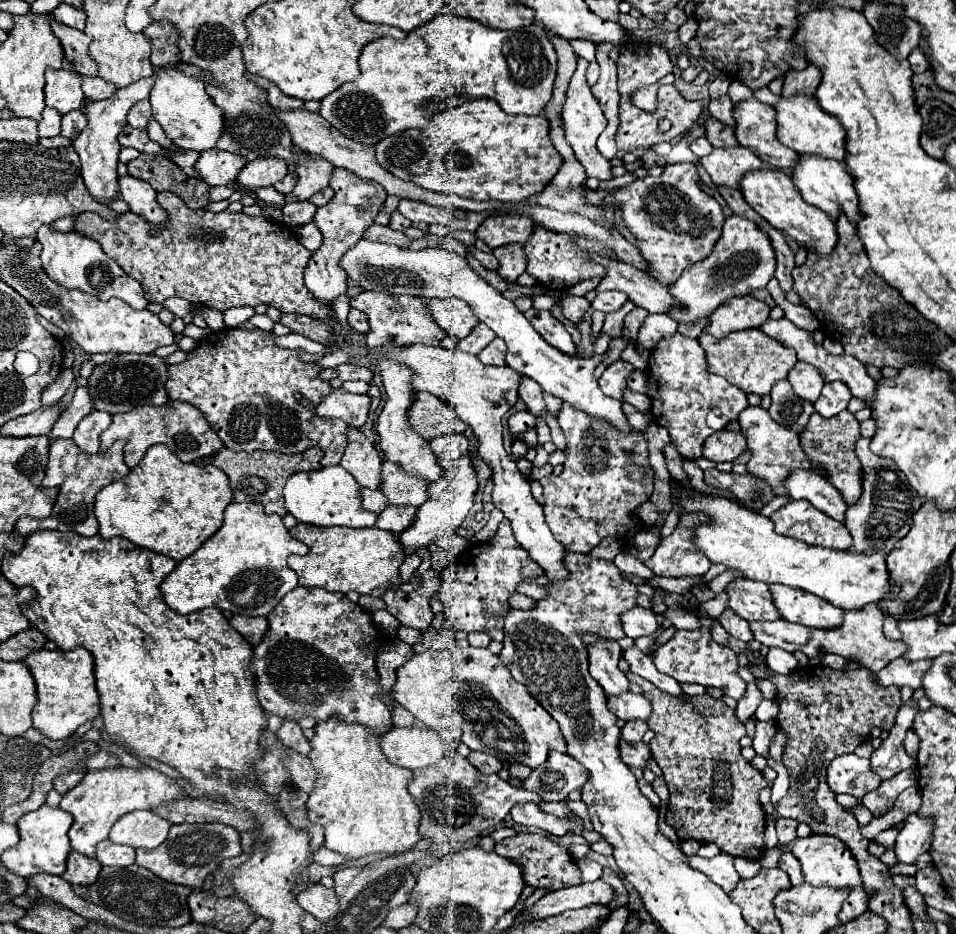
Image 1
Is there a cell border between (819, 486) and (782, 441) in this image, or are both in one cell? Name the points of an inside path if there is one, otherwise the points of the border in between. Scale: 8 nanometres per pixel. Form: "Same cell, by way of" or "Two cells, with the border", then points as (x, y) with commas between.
Two cells, with the border (787, 495), (785, 479), (789, 477), (789, 471), (791, 469), (817, 470)

